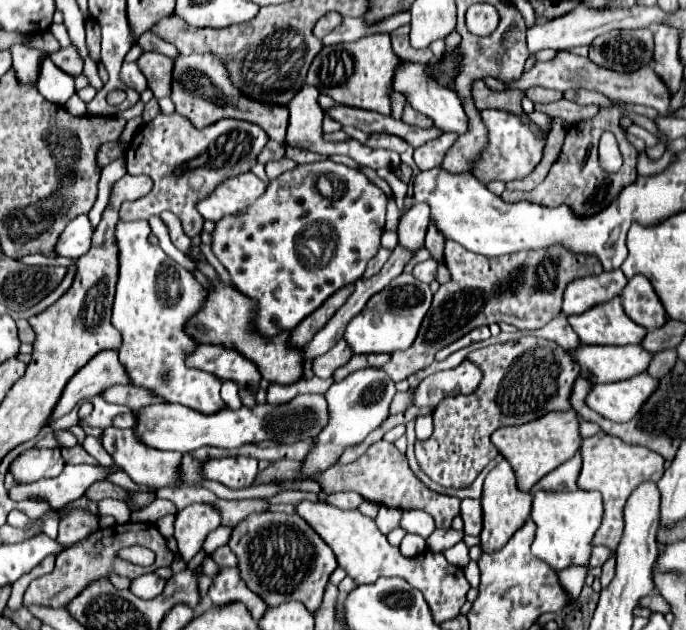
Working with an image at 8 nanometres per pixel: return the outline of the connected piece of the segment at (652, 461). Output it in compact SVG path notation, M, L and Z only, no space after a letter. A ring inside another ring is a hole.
M605 432L585 438L581 442L581 456L583 456L583 468L581 468L577 484L583 490L599 490L603 494L603 508L605 508L603 522L593 536L593 546L607 546L615 550L623 532L623 506L629 494L645 480L657 482L665 472L663 470L665 460L645 446L625 444L623 440L609 436Z

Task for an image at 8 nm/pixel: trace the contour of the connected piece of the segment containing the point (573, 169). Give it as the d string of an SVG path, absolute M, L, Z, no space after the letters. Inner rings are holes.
M623 106L613 108L613 110L599 110L599 114L591 120L579 122L575 124L569 132L567 132L567 140L561 148L559 158L555 160L555 164L551 166L547 178L531 192L521 192L521 190L505 190L503 198L505 202L519 202L519 200L529 200L529 202L539 202L543 206L559 206L559 204L569 204L571 210L575 210L577 214L597 214L603 206L607 206L607 202L611 202L611 198L615 198L615 194L619 194L619 190L631 182L635 182L637 178L637 150L627 142L625 138L625 130L619 128L619 118L623 116L621 112ZM605 130L613 130L617 142L619 142L619 150L623 154L623 166L619 172L615 174L607 174L599 168L597 164L597 144L599 138Z

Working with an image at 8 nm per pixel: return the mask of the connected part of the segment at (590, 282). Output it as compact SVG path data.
M621 270L601 272L599 276L593 276L593 278L577 278L565 290L563 312L567 316L583 314L591 306L617 298L625 288L625 284L627 284L627 278Z

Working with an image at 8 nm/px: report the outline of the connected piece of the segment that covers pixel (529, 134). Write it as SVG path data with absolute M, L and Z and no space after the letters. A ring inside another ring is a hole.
M483 110L483 122L489 128L489 144L481 154L481 160L473 164L473 176L483 184L487 184L489 180L509 182L525 178L539 164L545 140L541 140L531 128L523 126L517 116L503 110Z

